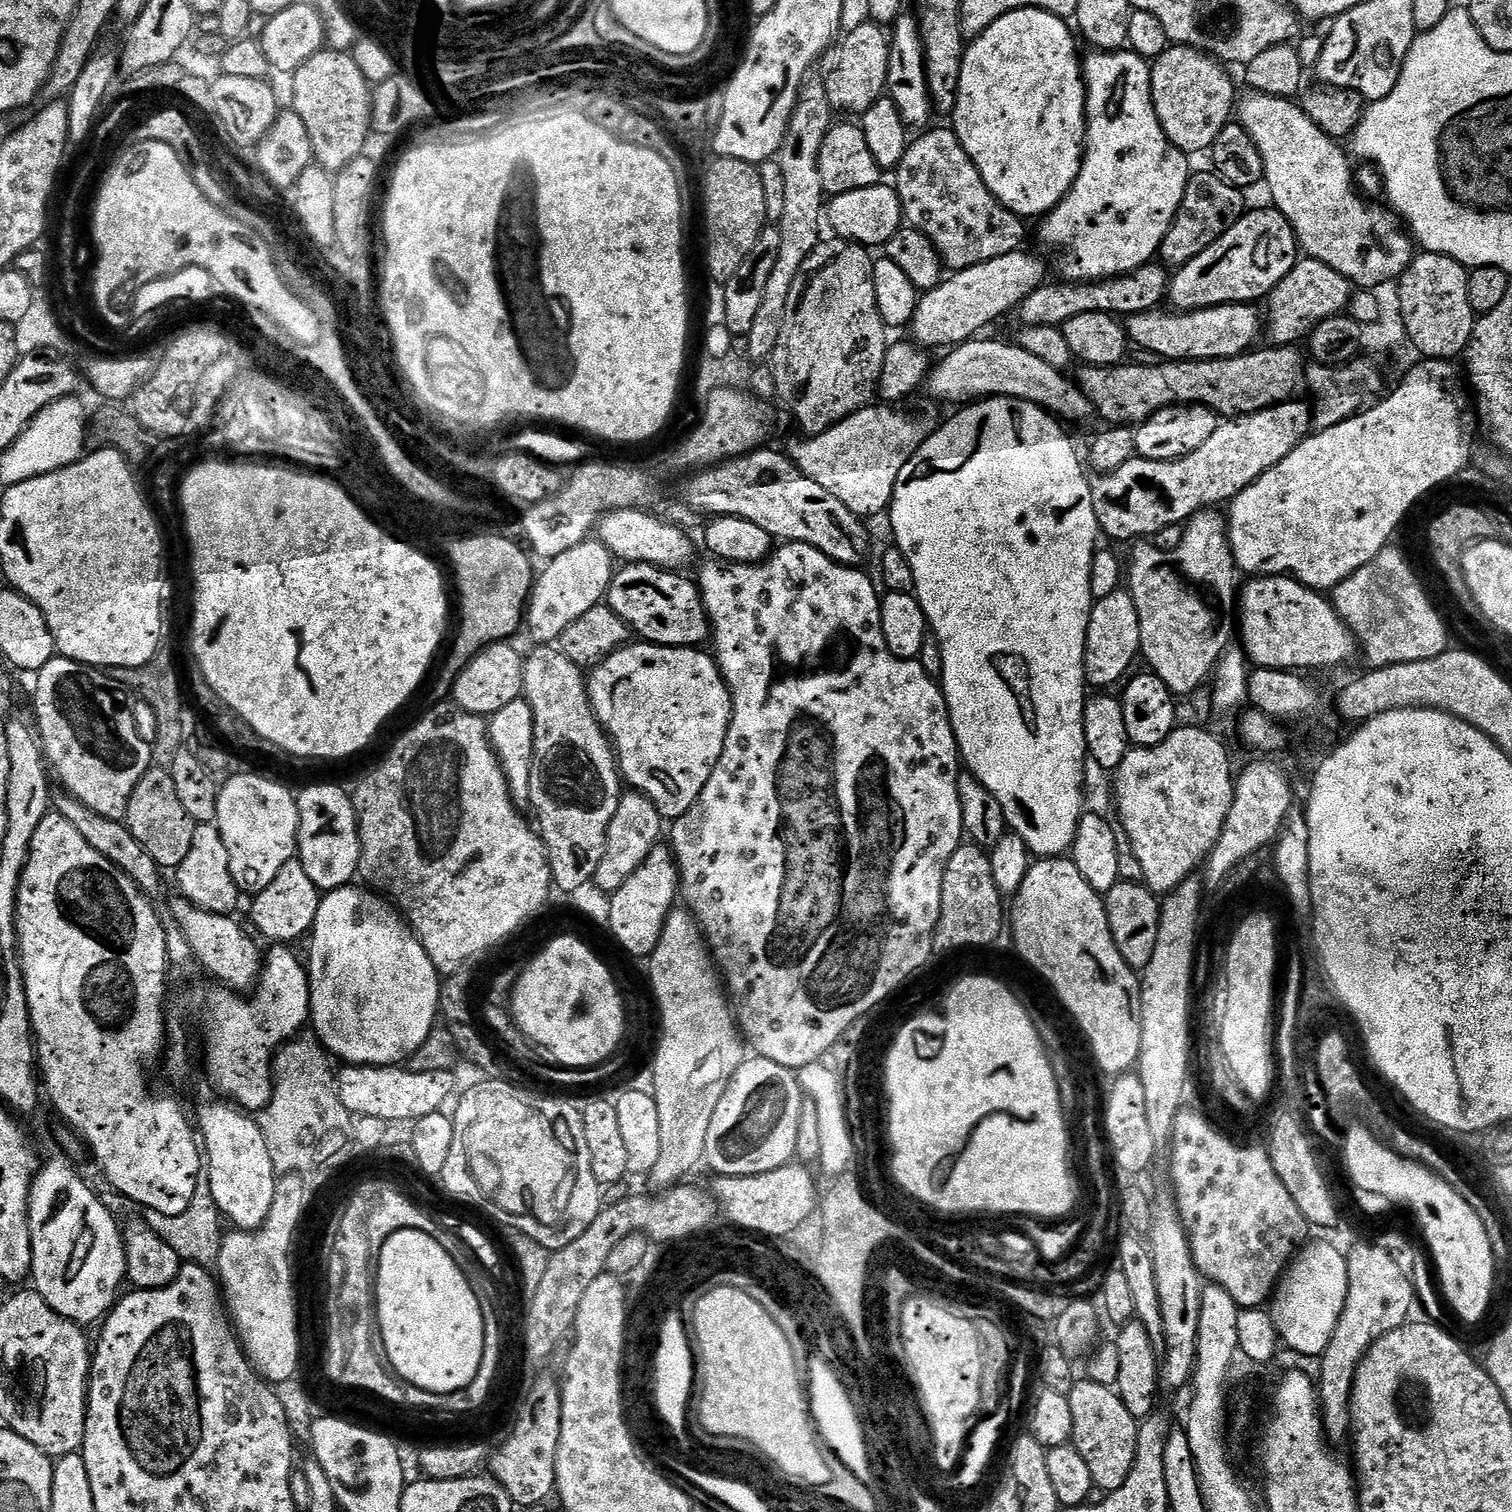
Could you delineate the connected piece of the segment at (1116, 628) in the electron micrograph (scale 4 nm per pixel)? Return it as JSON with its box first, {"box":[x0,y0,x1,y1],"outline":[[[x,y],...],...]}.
{"box":[1084,590,1140,690],"outline":[[[1117,590],[1106,594],[1106,598],[1095,601],[1086,630],[1086,646],[1084,647],[1085,681],[1091,687],[1093,684],[1096,687],[1093,689],[1096,690],[1111,689],[1108,688],[1111,684],[1118,683],[1117,685],[1119,685],[1133,671],[1133,669],[1131,670],[1132,663],[1135,662],[1136,656],[1138,660],[1140,655],[1138,606],[1134,606],[1132,593],[1127,590]]]}

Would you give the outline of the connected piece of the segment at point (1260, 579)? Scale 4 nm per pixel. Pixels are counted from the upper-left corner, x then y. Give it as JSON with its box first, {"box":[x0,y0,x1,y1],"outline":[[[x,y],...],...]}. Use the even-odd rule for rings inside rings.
{"box":[1238,576,1358,670],"outline":[[[1257,576],[1247,581],[1249,584],[1238,592],[1238,620],[1240,616],[1240,644],[1245,657],[1258,668],[1283,668],[1285,670],[1305,670],[1304,668],[1336,668],[1339,664],[1348,664],[1358,656],[1358,645],[1350,635],[1344,619],[1336,613],[1336,608],[1327,595],[1321,594],[1315,588],[1307,588],[1301,580],[1293,580],[1290,576]]]}

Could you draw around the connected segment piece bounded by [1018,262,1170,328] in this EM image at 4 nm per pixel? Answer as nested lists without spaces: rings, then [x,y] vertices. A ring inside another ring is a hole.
[[[1149,262],[1138,270],[1127,272],[1121,276],[1111,276],[1108,280],[1089,280],[1087,282],[1045,282],[1018,307],[1020,324],[1030,326],[1050,326],[1060,328],[1070,318],[1078,318],[1078,314],[1110,314],[1117,318],[1127,318],[1134,314],[1151,312],[1159,309],[1168,295],[1169,269],[1159,262]]]

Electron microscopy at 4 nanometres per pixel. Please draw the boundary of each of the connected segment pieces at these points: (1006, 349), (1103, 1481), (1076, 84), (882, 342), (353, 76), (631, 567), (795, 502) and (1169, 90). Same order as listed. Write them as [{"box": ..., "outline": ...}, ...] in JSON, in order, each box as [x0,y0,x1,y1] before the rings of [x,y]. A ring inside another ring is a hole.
[{"box":[926,338,1093,422],"outline":[[[973,338],[965,344],[955,345],[945,355],[949,356],[929,371],[926,392],[936,400],[945,400],[955,406],[993,396],[1009,396],[1035,404],[1064,422],[1084,420],[1093,415],[1092,403],[1079,383],[1075,379],[1067,380],[1061,369],[1050,366],[1050,362],[1042,362],[1042,358],[1034,358],[1034,354],[1030,354],[1030,350],[1022,350],[1019,343],[980,339],[984,338]]]},{"box":[1066,1378,1138,1494],"outline":[[[1087,1378],[1077,1379],[1066,1395],[1070,1402],[1070,1415],[1074,1418],[1071,1443],[1086,1461],[1093,1485],[1099,1491],[1101,1488],[1104,1494],[1118,1490],[1118,1486],[1130,1478],[1134,1466],[1138,1442],[1137,1416],[1126,1410],[1126,1404],[1115,1387],[1100,1385]]]},{"box":[950,8,1086,218],"outline":[[[1023,8],[1007,12],[998,22],[994,22],[975,40],[971,41],[964,49],[962,58],[962,74],[958,78],[958,94],[956,105],[950,113],[950,127],[960,140],[960,145],[966,150],[966,154],[974,162],[978,174],[982,174],[982,182],[994,194],[994,198],[1000,204],[1004,204],[1009,210],[1015,212],[1021,218],[1036,216],[1043,218],[1055,208],[1058,202],[1070,190],[1070,186],[1080,173],[1080,159],[1084,156],[1084,138],[1086,135],[1086,89],[1084,87],[1084,73],[1082,71],[1081,57],[1076,57],[1076,40],[1073,29],[1067,28],[1061,17],[1043,12],[1040,8]]]},{"box":[770,239,890,436],"outline":[[[825,239],[806,258],[806,262],[802,262],[802,270],[798,270],[798,278],[794,280],[794,287],[786,302],[786,322],[782,322],[778,346],[770,357],[771,383],[775,385],[775,395],[788,403],[789,410],[796,415],[804,431],[801,433],[808,436],[822,434],[859,408],[869,407],[873,403],[890,347],[890,332],[878,310],[878,298],[874,298],[874,260],[868,257],[871,256],[869,249],[850,240],[831,239]]]},{"box":[290,50,372,174],"outline":[[[322,50],[314,54],[314,58],[302,62],[299,70],[291,73],[290,80],[292,80],[291,107],[298,114],[298,118],[306,122],[315,163],[333,174],[339,172],[365,151],[364,143],[372,132],[372,88],[369,82],[363,77],[362,70],[358,68],[352,55],[331,50]]]},{"box":[606,564,710,648],"outline":[[[624,564],[613,575],[606,603],[622,618],[641,641],[671,648],[695,648],[709,639],[710,625],[700,601],[700,592],[676,570],[654,568],[649,564]]]},{"box":[683,447,870,566],"outline":[[[771,447],[757,448],[754,452],[747,452],[744,456],[735,456],[733,460],[723,460],[720,464],[713,464],[710,468],[701,468],[684,484],[683,503],[708,518],[718,516],[737,516],[746,518],[746,522],[754,522],[754,526],[762,526],[766,534],[770,534],[777,541],[790,544],[805,544],[814,546],[814,550],[822,550],[836,564],[860,566],[869,559],[870,539],[864,529],[865,521],[854,515],[834,494],[822,490],[818,482],[806,478],[802,470],[792,461],[792,457],[783,451],[771,452]]]},{"box":[1151,46,1238,154],"outline":[[[1183,46],[1167,47],[1151,69],[1154,110],[1168,141],[1185,154],[1207,153],[1234,116],[1238,91],[1228,77],[1229,69],[1208,53]]]}]

